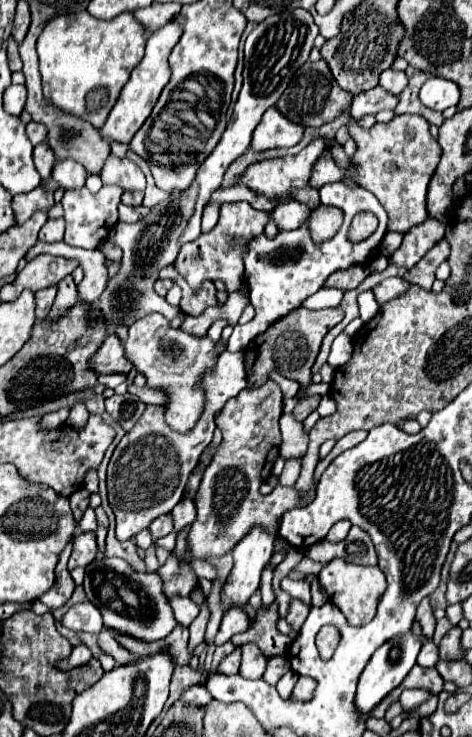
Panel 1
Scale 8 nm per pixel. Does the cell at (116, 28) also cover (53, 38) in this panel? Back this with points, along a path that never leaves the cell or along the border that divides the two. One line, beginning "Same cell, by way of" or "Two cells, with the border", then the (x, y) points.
Same cell, by way of (84, 35)

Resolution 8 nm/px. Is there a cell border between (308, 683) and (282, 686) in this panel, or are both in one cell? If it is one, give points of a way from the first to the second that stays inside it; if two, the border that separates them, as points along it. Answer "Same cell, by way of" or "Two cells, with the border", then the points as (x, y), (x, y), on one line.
Two cells, with the border (290, 699), (294, 686), (298, 681), (299, 675)

